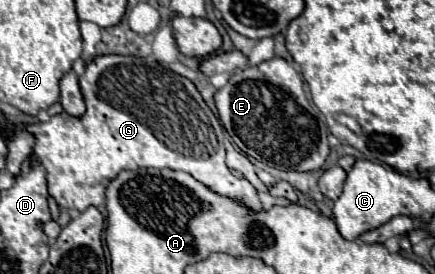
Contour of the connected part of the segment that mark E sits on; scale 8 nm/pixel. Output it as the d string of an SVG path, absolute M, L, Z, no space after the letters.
M273 57L271 61L263 61L257 67L237 71L229 77L229 83L215 93L215 105L219 111L219 119L231 139L245 155L253 157L255 161L281 171L317 171L323 167L329 155L325 117L317 113L317 107L309 101L301 81L301 73L285 59Z

